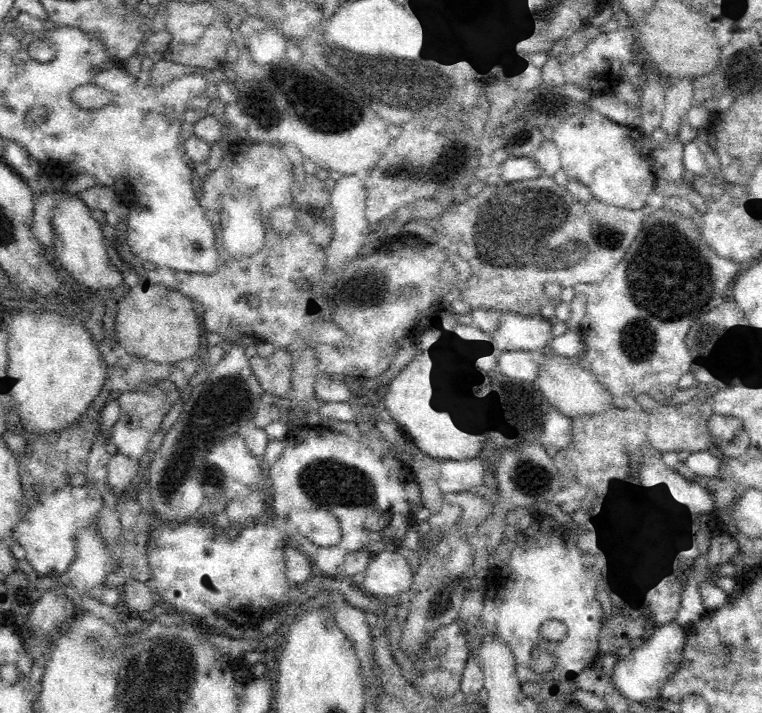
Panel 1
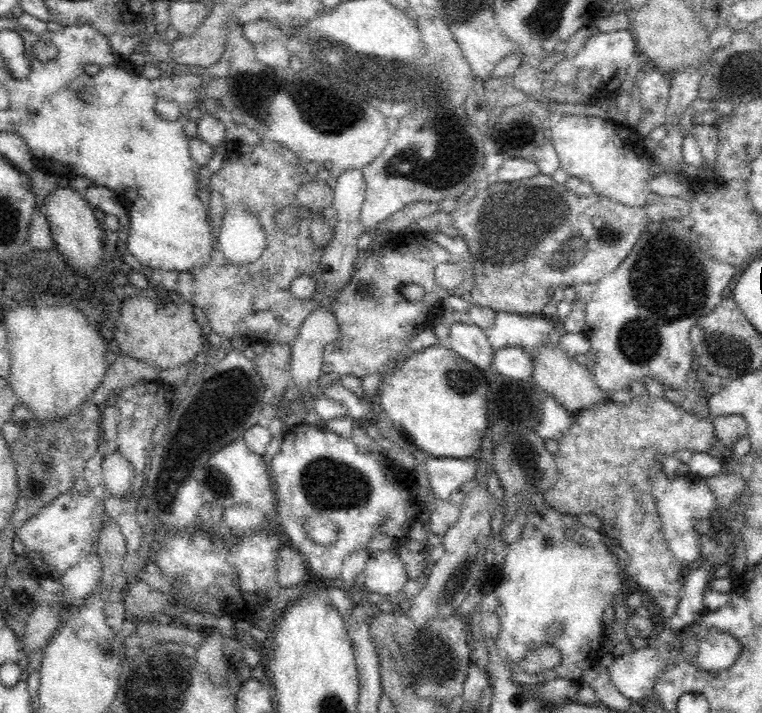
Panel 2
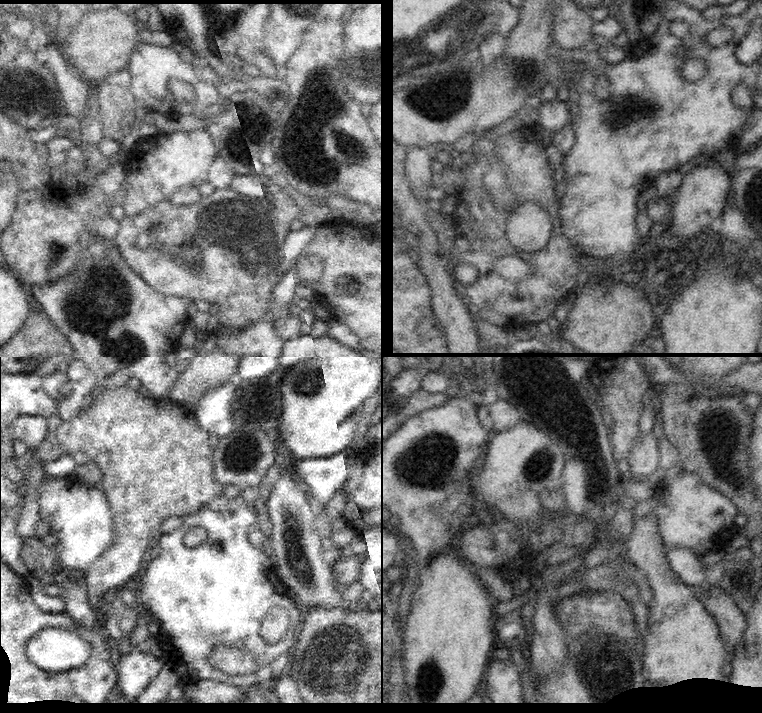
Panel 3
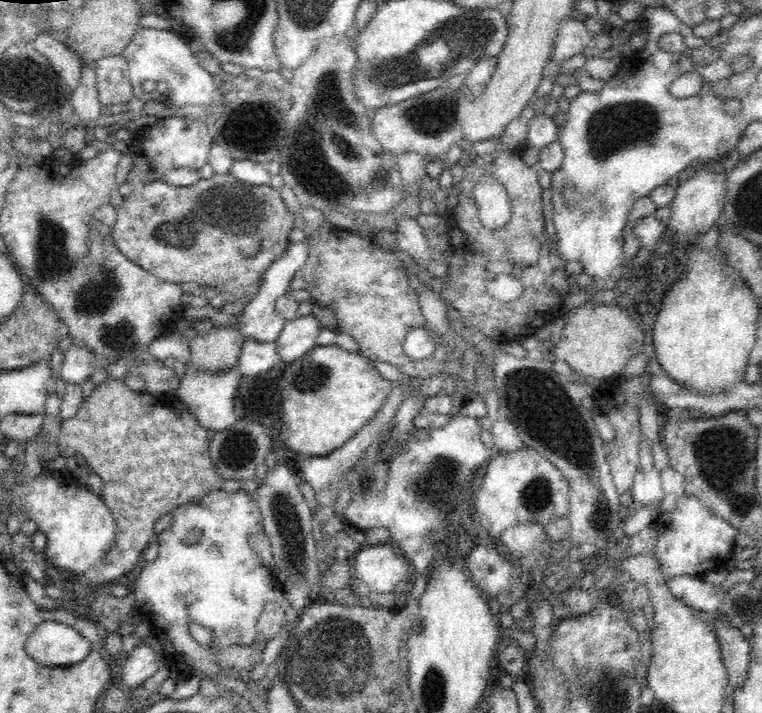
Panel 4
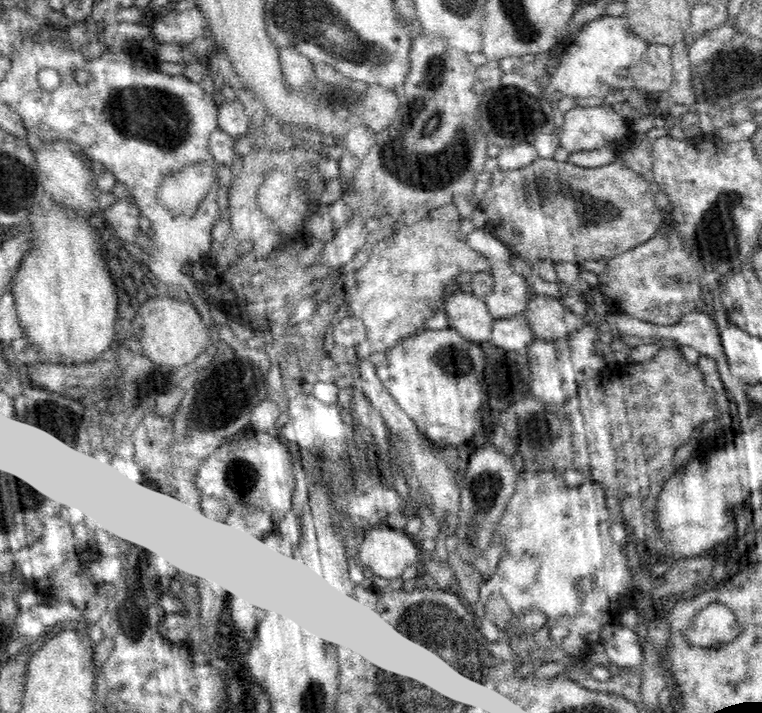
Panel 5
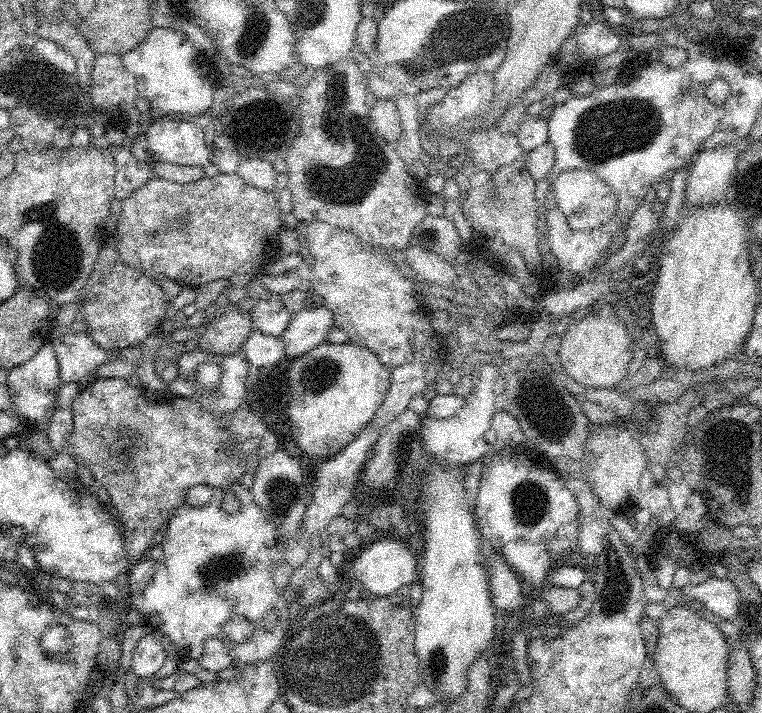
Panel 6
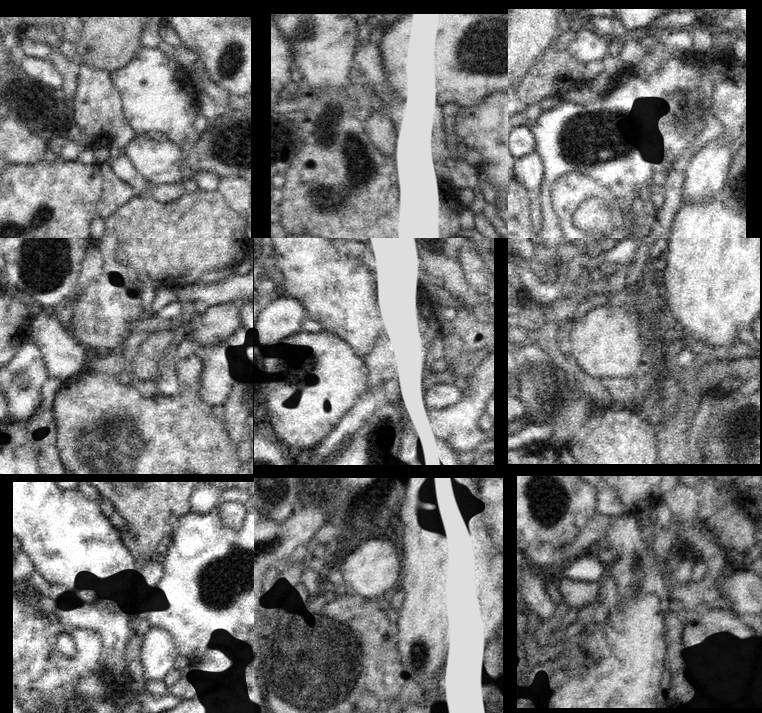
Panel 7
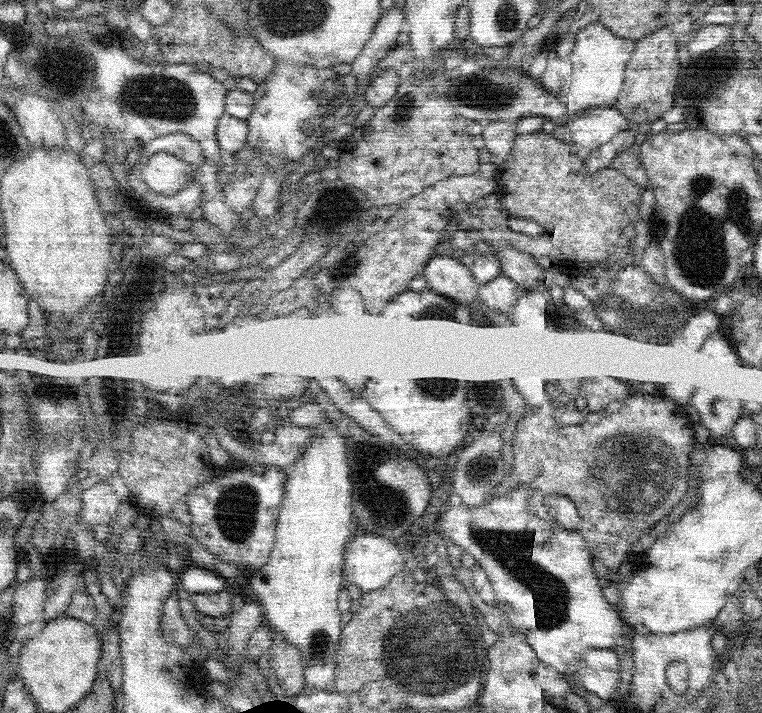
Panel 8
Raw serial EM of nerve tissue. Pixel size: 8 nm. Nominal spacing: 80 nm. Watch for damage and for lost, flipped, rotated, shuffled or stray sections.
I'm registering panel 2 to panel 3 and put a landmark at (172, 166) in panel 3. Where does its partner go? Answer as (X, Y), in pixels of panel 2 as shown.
(592, 151)

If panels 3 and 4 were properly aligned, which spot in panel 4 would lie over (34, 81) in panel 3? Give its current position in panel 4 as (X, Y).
(31, 66)

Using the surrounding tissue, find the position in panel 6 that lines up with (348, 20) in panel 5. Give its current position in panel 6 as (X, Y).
(422, 37)

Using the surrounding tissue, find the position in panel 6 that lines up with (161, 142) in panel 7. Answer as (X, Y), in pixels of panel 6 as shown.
(180, 124)

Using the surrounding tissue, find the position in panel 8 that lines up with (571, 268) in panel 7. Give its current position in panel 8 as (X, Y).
(206, 244)

